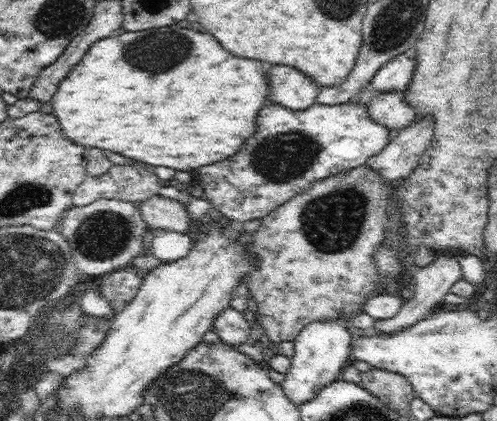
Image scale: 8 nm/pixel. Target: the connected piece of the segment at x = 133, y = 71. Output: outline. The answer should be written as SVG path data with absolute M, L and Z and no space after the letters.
M178 24L163 26L162 28L146 29L143 31L125 31L123 34L111 35L105 39L95 41L85 57L69 71L69 75L59 83L55 95L50 100L49 110L57 117L63 132L74 145L81 147L99 147L99 149L109 149L115 153L121 153L129 159L135 161L143 161L149 165L163 165L163 167L171 167L171 169L179 169L179 171L195 171L203 165L211 165L217 161L223 161L231 155L235 155L243 141L247 137L251 137L255 133L257 127L257 115L261 111L261 107L265 105L269 95L269 85L267 85L267 73L263 71L263 63L255 61L255 59L243 59L243 57L233 57L231 53L227 53L221 43L209 35L209 33L199 33L192 28L183 28Z

